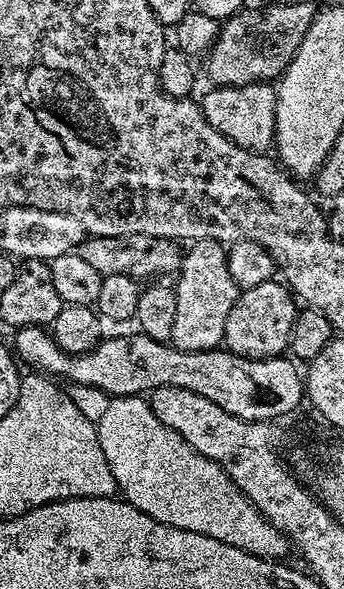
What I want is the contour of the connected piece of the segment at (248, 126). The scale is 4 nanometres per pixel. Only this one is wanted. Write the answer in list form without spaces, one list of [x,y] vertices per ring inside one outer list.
[[[267,81],[245,86],[216,86],[205,98],[201,97],[199,103],[206,120],[231,142],[257,152],[273,149],[276,141],[276,92]]]

